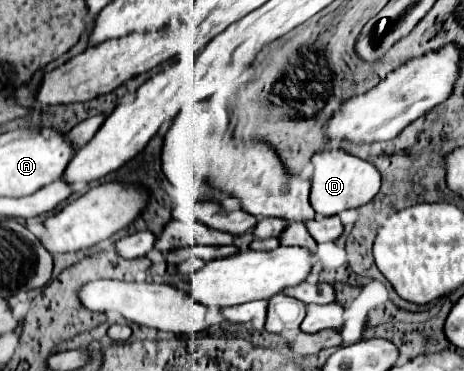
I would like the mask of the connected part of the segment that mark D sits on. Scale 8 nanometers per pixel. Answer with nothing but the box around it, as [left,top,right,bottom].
[311,149,381,217]

